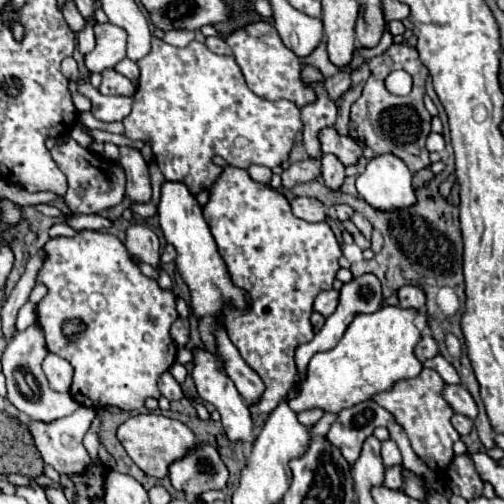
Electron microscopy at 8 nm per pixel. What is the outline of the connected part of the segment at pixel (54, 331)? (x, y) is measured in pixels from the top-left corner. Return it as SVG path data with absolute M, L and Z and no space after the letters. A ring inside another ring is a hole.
M81 231L75 237L55 237L45 245L45 251L49 253L49 261L45 261L45 269L41 269L37 283L47 285L49 293L37 305L37 321L45 331L47 349L67 359L75 369L71 385L73 399L93 409L113 405L123 411L141 409L147 397L159 399L157 379L161 373L169 371L177 355L177 345L169 337L171 323L179 317L173 291L163 291L155 279L145 277L137 263L133 263L125 245L105 231ZM69 317L79 317L87 325L77 339L63 335L63 321Z

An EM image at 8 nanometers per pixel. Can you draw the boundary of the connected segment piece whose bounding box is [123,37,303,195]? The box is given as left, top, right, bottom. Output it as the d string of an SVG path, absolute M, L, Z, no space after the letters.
M153 37L151 51L137 65L141 75L133 111L123 119L125 135L149 141L167 181L185 183L191 195L199 195L203 189L209 191L221 175L221 169L211 163L215 155L239 169L255 163L273 169L289 159L295 135L303 129L297 105L279 99L271 103L271 115L263 115L259 97L247 89L233 57L215 55L199 41L179 49Z

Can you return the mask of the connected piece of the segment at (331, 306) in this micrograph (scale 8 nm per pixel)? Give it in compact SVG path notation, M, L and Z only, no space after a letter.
M329 289L329 291L321 291L315 299L315 311L319 311L323 317L329 317L339 303L339 291Z

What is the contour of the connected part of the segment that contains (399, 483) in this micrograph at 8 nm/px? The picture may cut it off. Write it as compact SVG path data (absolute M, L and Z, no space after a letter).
M389 467L385 471L385 487L389 489L403 489L403 479L401 479L401 467Z

